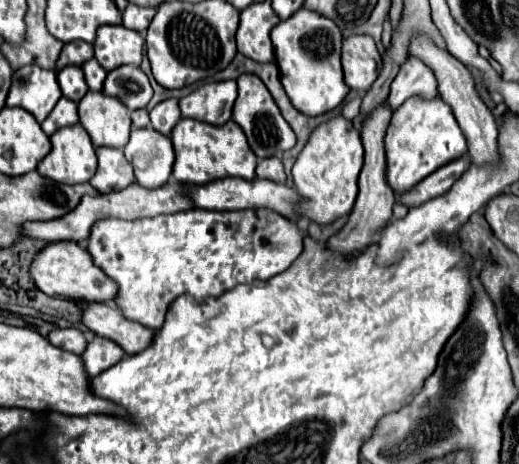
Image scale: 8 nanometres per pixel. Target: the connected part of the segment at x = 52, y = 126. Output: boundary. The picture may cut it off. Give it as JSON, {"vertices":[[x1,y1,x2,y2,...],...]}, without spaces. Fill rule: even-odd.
{"vertices":[[61,98,57,102,57,106,51,110,51,114,47,116,47,120,41,124,43,132,47,136,51,136,55,130,59,128,65,128,65,126,73,126,79,122,79,116,77,116,77,104,69,98]]}

